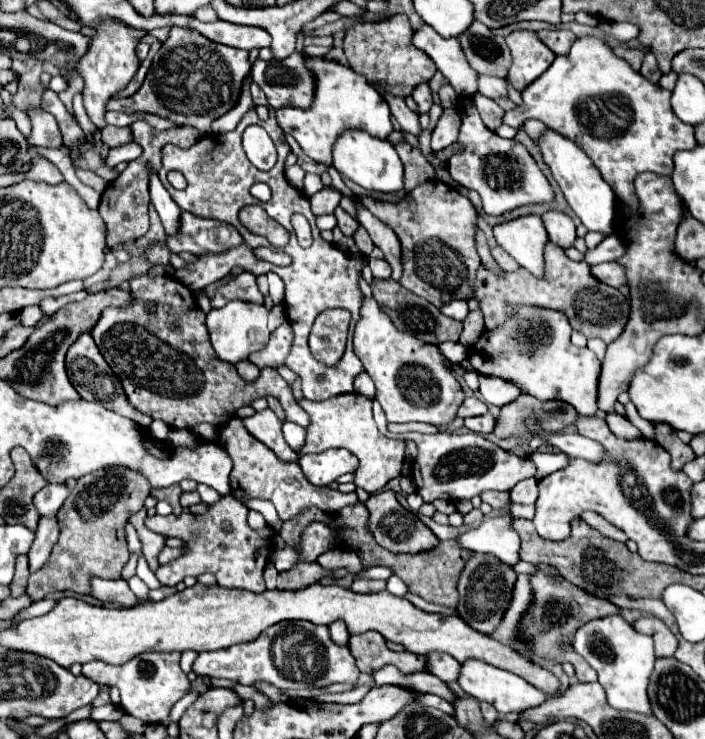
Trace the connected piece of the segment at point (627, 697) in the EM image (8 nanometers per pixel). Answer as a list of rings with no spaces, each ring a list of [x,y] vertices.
[[[620,614],[596,618],[586,622],[576,630],[574,650],[598,672],[598,682],[608,694],[608,704],[618,710],[632,710],[640,714],[652,714],[650,702],[646,696],[648,678],[652,674],[652,666],[656,662],[652,638],[636,632],[632,624],[628,624]]]

